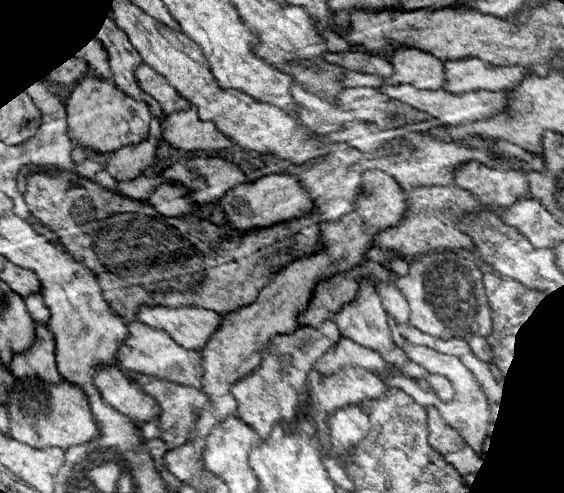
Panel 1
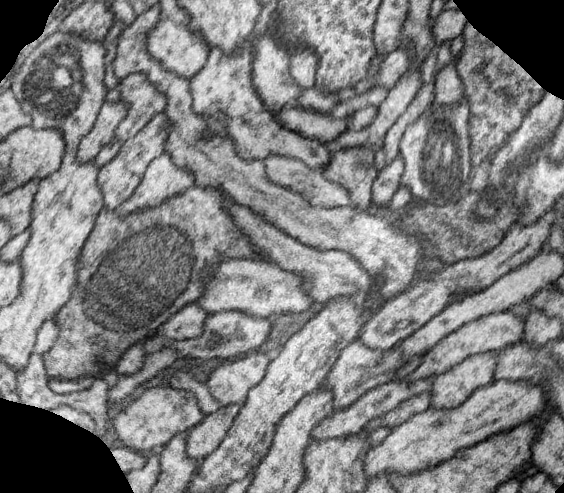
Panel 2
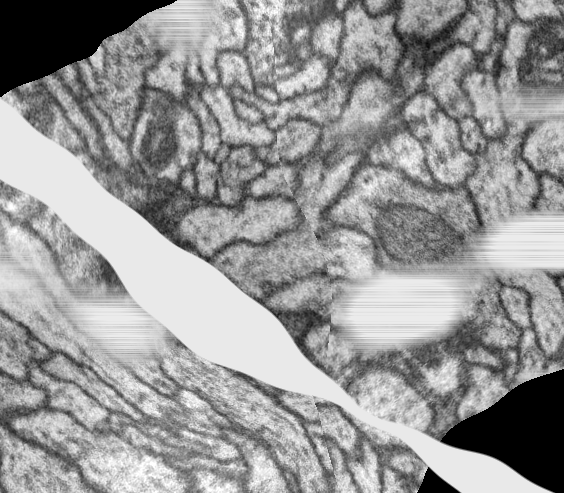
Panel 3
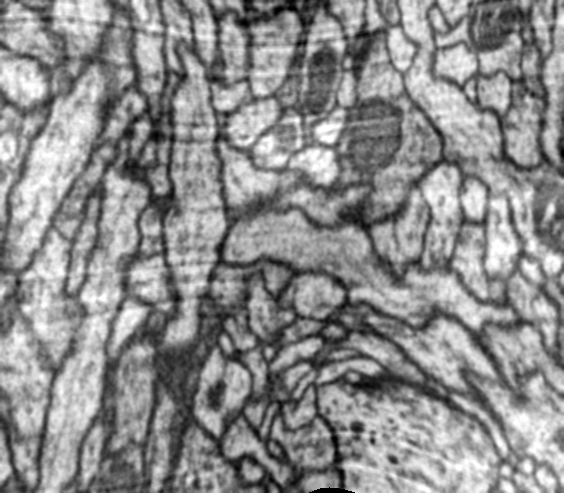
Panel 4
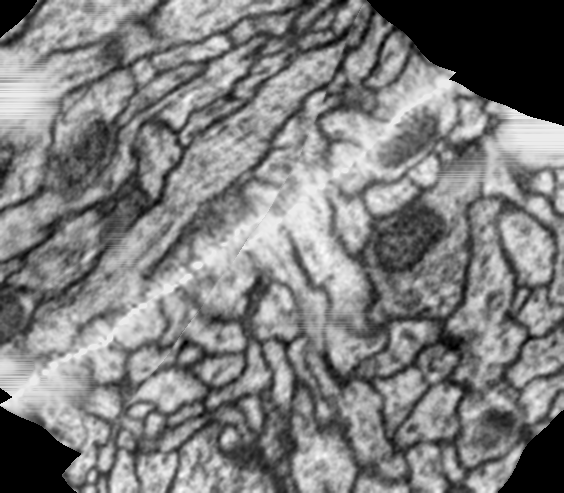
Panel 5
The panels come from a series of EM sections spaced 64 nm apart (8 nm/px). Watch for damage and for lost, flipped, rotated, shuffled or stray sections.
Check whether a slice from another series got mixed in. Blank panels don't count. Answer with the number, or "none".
none

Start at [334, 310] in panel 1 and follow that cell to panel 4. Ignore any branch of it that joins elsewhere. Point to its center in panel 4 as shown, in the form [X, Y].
[313, 296]

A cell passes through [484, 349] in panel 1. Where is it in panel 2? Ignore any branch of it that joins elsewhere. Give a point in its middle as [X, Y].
[449, 87]

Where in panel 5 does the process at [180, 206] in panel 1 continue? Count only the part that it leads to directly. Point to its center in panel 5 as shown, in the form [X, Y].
[385, 199]

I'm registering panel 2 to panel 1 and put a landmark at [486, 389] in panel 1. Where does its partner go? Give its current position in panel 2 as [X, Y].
[441, 44]

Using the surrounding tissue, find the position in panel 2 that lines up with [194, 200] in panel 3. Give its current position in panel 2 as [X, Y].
[391, 216]

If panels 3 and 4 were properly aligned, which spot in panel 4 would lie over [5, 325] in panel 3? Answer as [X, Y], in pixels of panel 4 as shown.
[47, 382]

